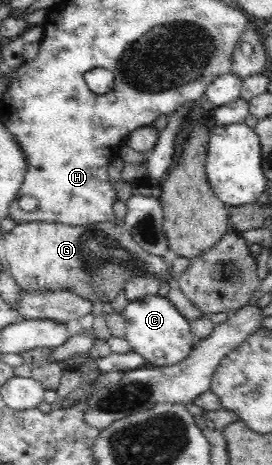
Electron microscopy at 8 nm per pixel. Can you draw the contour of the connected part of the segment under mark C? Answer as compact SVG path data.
M160 294L143 296L141 300L129 300L123 310L125 317L125 338L132 350L141 354L146 360L146 366L173 366L187 356L198 341L191 332L190 321L187 320L169 297Z

